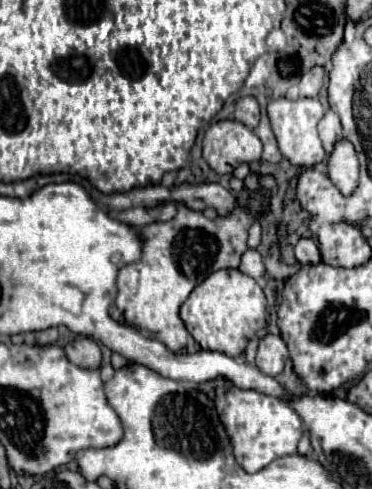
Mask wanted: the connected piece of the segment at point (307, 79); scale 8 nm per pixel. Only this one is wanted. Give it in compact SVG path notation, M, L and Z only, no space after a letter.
M315 66L307 74L303 74L303 78L299 82L299 96L317 96L317 92L323 84L323 76L325 76L325 70L319 66Z

